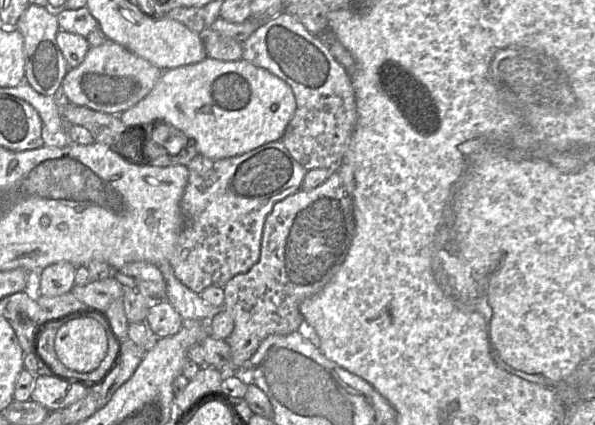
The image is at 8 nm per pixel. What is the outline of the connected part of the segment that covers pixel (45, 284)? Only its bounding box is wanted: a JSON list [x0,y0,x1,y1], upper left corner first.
[38,262,77,297]

